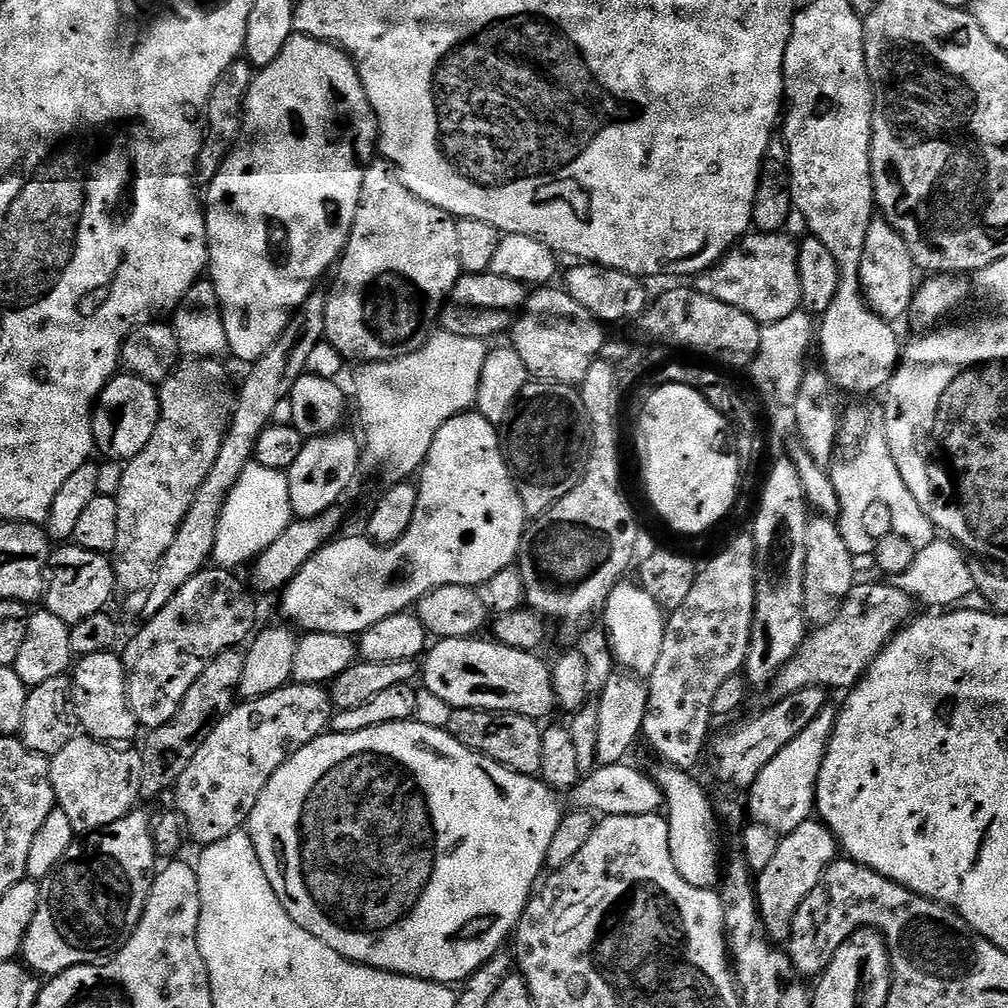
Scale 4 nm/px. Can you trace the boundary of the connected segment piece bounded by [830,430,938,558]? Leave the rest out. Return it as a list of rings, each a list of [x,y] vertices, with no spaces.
[[[869,431],[867,438],[861,440],[859,449],[853,456],[856,457],[846,461],[845,464],[837,463],[830,472],[834,490],[838,490],[840,503],[838,523],[842,539],[846,541],[846,550],[850,550],[854,558],[860,558],[863,554],[866,537],[862,530],[862,514],[866,514],[867,508],[874,506],[874,502],[882,502],[882,506],[890,506],[890,514],[894,518],[892,531],[902,534],[902,538],[906,538],[906,542],[913,544],[917,550],[937,543],[938,530],[934,522],[926,518],[926,510],[918,506],[914,494],[910,494],[910,486],[902,482],[902,474],[898,474],[894,454],[890,454],[890,446],[886,442],[883,431]]]

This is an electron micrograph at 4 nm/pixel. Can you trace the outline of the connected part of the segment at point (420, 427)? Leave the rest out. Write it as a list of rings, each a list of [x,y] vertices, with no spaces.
[[[437,331],[430,339],[426,346],[422,346],[422,350],[418,350],[409,356],[403,356],[397,360],[387,360],[382,364],[366,364],[361,363],[360,368],[356,372],[356,400],[354,396],[354,404],[360,407],[360,420],[364,423],[364,436],[362,435],[362,444],[366,449],[366,460],[373,464],[376,468],[381,468],[392,482],[404,482],[409,479],[411,474],[419,473],[420,467],[424,464],[426,454],[430,454],[430,446],[434,442],[434,438],[438,434],[438,430],[442,430],[442,426],[450,418],[460,416],[469,411],[476,403],[476,395],[478,394],[478,382],[482,378],[482,366],[486,366],[486,358],[490,351],[489,345],[485,341],[478,338],[462,338],[458,334],[450,334],[449,332]]]

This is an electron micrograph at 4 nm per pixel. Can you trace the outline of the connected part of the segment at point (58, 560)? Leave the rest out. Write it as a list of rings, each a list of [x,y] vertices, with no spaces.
[[[60,546],[49,556],[42,604],[47,612],[58,614],[69,626],[82,622],[82,618],[90,618],[90,614],[105,611],[112,600],[112,592],[116,591],[116,569],[105,553]]]

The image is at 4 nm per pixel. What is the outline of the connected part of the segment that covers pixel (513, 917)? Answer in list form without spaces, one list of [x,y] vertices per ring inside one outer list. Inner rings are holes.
[[[413,718],[402,722],[394,722],[393,724],[374,726],[370,730],[358,730],[354,734],[338,734],[329,731],[327,734],[318,737],[314,742],[302,746],[302,750],[298,750],[294,755],[289,756],[286,763],[274,774],[274,778],[270,778],[270,782],[262,790],[262,794],[258,798],[251,816],[248,818],[246,828],[252,837],[258,858],[262,862],[262,870],[268,879],[269,889],[274,893],[275,899],[284,905],[288,917],[298,926],[302,926],[307,932],[314,934],[314,938],[326,942],[326,946],[330,946],[330,950],[342,954],[345,960],[351,960],[354,964],[365,964],[367,968],[380,968],[384,972],[396,972],[399,976],[413,976],[419,980],[433,980],[436,984],[456,986],[467,980],[468,977],[473,976],[485,962],[497,955],[503,949],[500,947],[503,946],[504,939],[507,936],[509,939],[515,933],[516,925],[520,923],[524,908],[528,905],[528,901],[532,899],[534,889],[541,879],[540,871],[545,871],[548,863],[550,842],[554,842],[554,834],[562,826],[562,811],[560,812],[559,799],[561,800],[561,797],[543,780],[534,776],[518,774],[514,770],[510,770],[506,766],[502,766],[466,746],[462,746],[462,742],[458,742],[458,738],[450,735],[447,728],[435,728],[434,726],[419,724]]]

